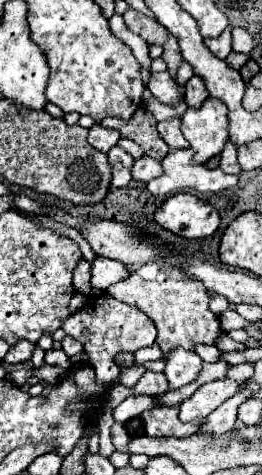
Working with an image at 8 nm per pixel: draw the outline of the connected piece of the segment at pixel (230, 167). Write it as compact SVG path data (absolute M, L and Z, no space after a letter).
M226 142L222 154L220 154L220 168L228 174L240 174L240 164L238 164L238 158L236 158L236 144L232 142Z

